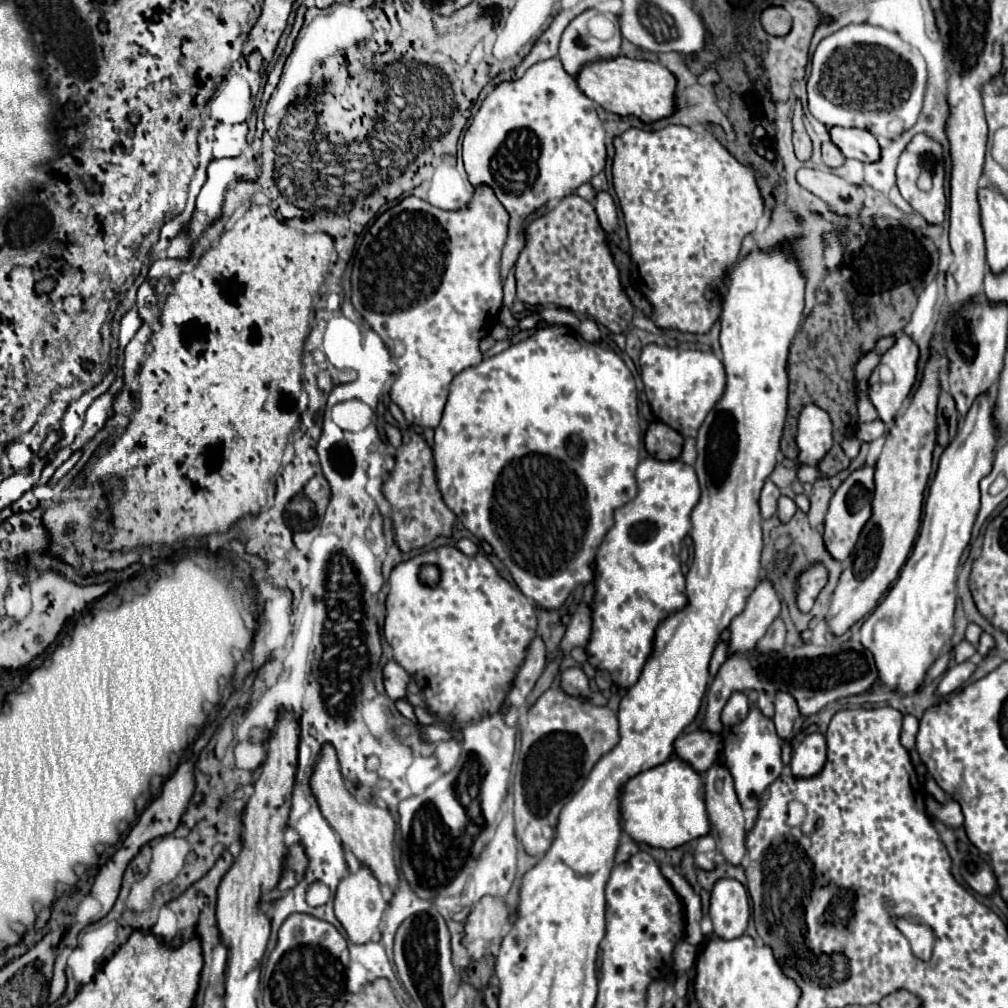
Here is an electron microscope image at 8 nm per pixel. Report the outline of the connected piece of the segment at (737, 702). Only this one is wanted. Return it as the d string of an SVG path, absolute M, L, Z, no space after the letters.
M733 693L731 699L727 701L727 705L721 711L721 723L725 727L729 725L737 725L747 717L749 711L749 699L745 693Z

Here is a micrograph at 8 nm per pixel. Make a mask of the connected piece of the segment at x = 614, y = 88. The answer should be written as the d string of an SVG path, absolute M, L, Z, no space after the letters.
M619 55L615 59L597 61L593 65L583 67L583 71L577 75L577 85L589 99L597 101L603 109L617 113L621 117L635 115L643 123L661 121L677 111L675 103L677 79L669 69L665 69L659 63L635 61Z

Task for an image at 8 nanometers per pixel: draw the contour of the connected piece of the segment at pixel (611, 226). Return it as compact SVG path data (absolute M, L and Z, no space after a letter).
M597 193L595 211L599 215L599 223L607 233L617 233L617 209L609 193Z

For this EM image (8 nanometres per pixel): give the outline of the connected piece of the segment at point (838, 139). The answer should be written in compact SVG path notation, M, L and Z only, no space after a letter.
M831 127L829 137L847 159L859 159L859 161L877 161L879 159L879 145L877 145L875 137L865 129Z

